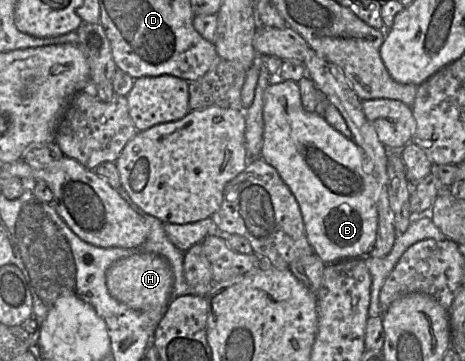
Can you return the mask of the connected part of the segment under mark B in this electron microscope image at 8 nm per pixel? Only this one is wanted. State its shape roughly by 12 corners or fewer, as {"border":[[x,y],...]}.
{"border":[[264,94],[260,157],[296,198],[325,263],[363,258],[377,182],[353,141],[304,110]]}

